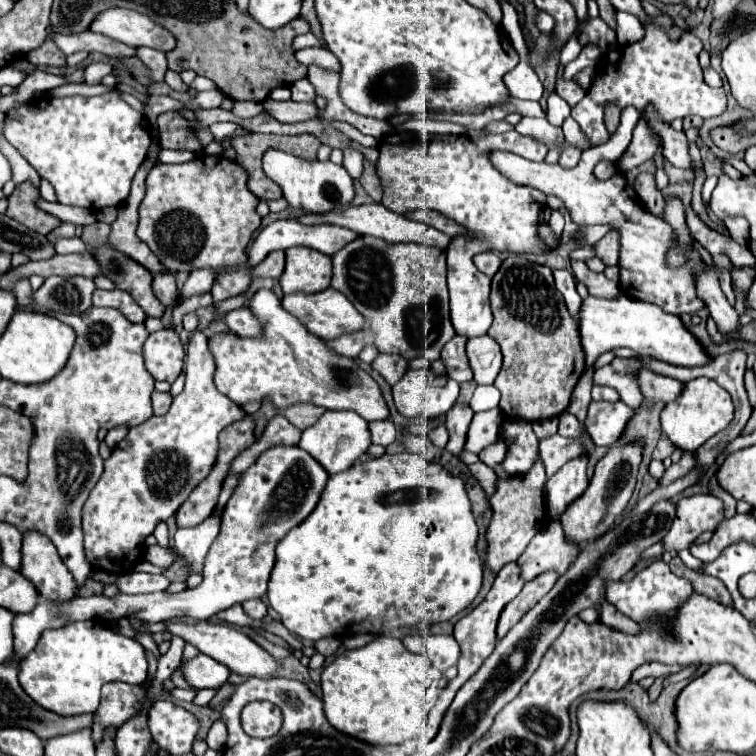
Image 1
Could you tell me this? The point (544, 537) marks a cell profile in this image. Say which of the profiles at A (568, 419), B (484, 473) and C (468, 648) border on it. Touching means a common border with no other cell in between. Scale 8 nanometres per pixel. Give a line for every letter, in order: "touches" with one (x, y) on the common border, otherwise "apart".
A: apart
B: apart
C: touches (520, 571)

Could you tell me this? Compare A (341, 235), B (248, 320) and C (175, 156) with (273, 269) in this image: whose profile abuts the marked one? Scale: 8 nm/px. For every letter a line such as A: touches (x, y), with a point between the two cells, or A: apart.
A: touches (267, 255)
B: apart
C: apart

